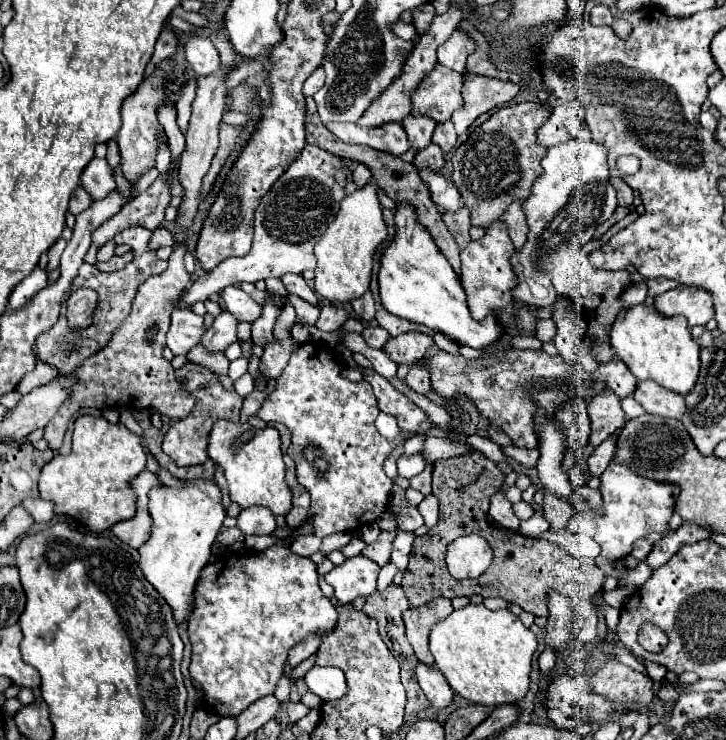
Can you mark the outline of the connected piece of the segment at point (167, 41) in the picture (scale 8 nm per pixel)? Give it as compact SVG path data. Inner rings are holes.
M164 27L158 41L156 41L156 51L154 51L154 57L152 57L152 63L160 63L162 59L168 59L176 53L176 47L178 47L178 35L170 29L170 27Z

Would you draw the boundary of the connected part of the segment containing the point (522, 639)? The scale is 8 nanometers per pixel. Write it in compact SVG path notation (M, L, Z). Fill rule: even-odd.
M468 605L440 621L430 633L434 665L442 671L454 693L478 705L518 703L530 685L530 661L536 651L536 635L508 609L490 611L484 605Z

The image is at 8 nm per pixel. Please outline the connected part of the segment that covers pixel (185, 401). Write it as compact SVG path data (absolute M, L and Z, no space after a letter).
M180 239L172 245L172 255L168 257L168 269L162 275L154 275L146 279L136 293L132 303L132 311L128 319L114 331L114 339L110 343L84 359L78 371L70 371L66 379L76 379L74 387L70 387L70 395L66 403L58 409L58 415L44 427L44 439L52 451L58 451L62 445L62 435L66 431L68 419L82 407L98 407L106 409L106 405L126 405L130 409L148 409L154 407L162 415L170 419L182 419L196 405L194 397L188 395L174 377L172 365L162 357L162 349L166 347L166 331L170 325L170 313L174 311L174 303L190 285L190 275L184 269L182 257L186 253L186 239Z

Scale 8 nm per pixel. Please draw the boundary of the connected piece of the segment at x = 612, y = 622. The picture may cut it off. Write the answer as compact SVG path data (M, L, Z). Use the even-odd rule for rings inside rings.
M603 600L596 603L596 608L604 615L608 629L615 632L619 622L620 610L607 605Z

